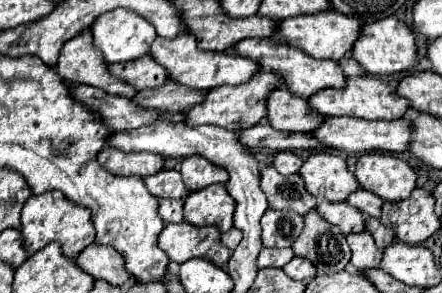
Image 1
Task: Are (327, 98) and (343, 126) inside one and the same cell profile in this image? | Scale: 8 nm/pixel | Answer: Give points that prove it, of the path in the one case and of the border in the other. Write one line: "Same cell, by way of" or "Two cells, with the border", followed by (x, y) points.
Two cells, with the border (323, 118), (331, 116), (348, 116), (367, 120), (386, 121), (393, 121), (402, 118)

